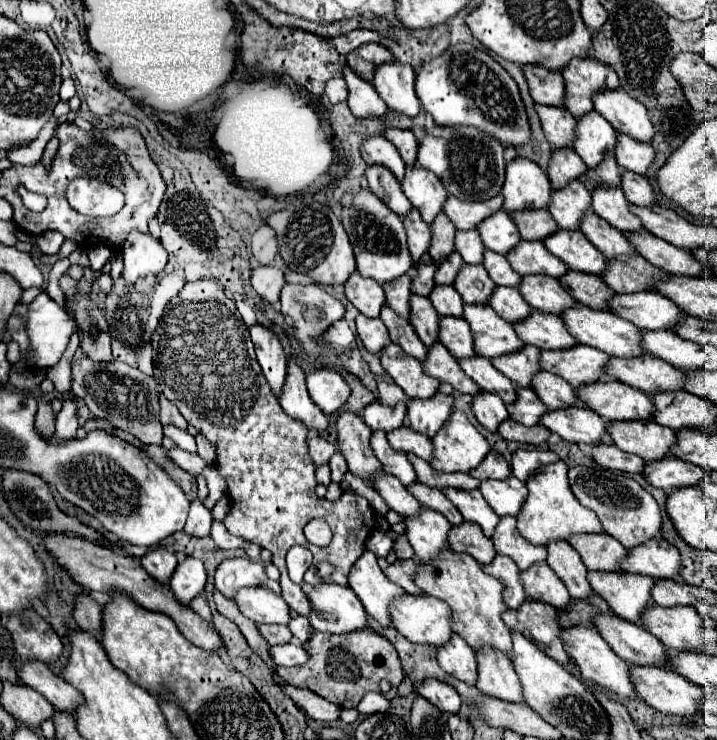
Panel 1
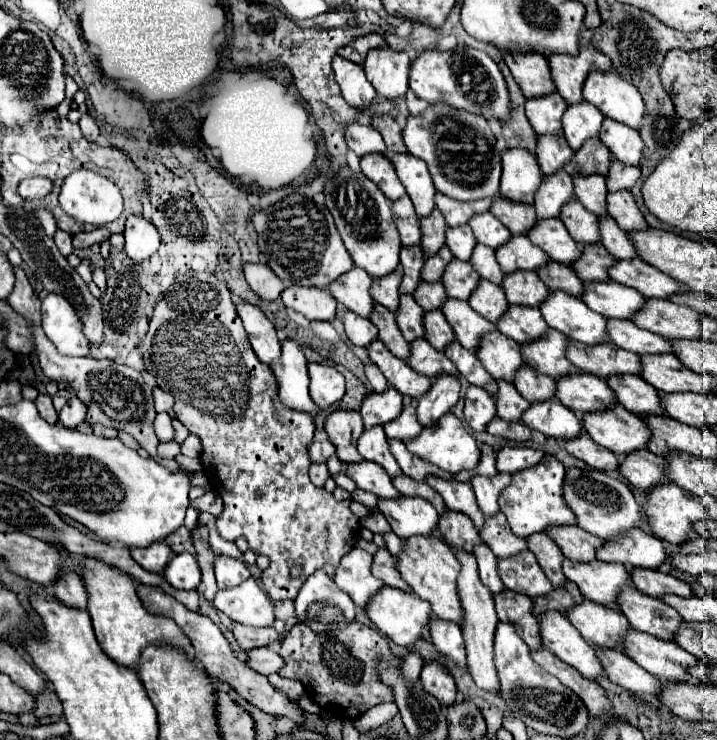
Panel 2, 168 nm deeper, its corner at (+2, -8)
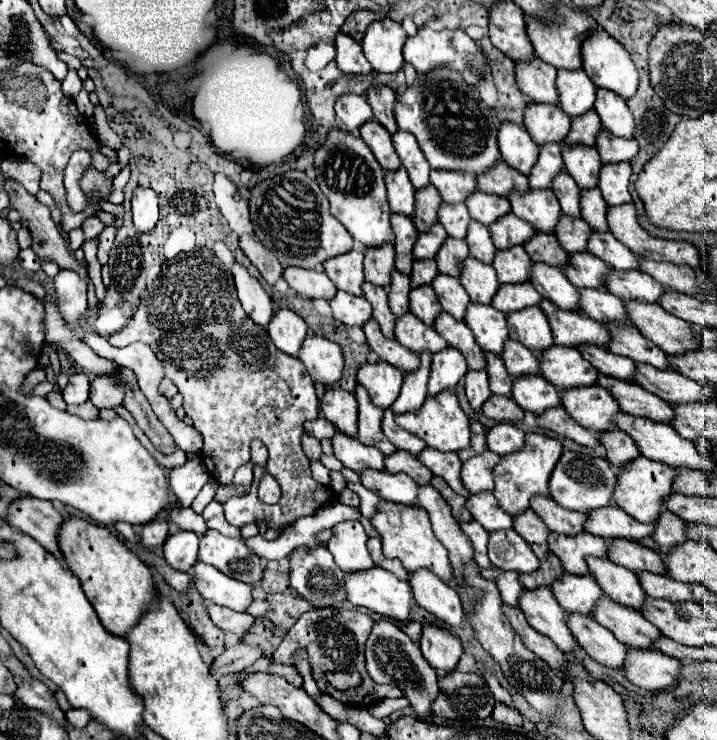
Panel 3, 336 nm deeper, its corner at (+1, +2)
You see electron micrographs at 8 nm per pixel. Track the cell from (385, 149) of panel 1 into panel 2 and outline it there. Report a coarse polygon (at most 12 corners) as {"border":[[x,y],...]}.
{"border":[[358,122],[348,124],[346,142],[360,158],[388,154],[380,132]]}

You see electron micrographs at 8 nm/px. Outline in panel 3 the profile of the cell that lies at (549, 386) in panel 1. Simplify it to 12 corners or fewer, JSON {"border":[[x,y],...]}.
{"border":[[515,340],[501,354],[513,378],[541,372],[539,358]]}

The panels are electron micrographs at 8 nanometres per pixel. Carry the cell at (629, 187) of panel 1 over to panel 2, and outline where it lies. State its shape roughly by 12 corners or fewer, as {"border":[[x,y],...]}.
{"border":[[612,160],[606,174],[610,192],[630,190],[640,178],[638,166]]}

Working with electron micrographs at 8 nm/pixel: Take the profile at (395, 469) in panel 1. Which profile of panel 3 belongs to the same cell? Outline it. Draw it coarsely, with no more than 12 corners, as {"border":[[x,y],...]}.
{"border":[[357,384],[359,442],[385,456],[397,448],[381,430],[383,410]]}

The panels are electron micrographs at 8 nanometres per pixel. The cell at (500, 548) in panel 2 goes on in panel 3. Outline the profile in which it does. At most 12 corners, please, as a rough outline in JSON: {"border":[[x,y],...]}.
{"border":[[491,492],[473,494],[467,510],[487,532],[511,530],[513,518]]}

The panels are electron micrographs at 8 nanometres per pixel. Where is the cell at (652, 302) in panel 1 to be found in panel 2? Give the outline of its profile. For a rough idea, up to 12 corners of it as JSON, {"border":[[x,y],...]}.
{"border":[[584,282],[584,304],[632,320],[644,298],[618,282]]}

